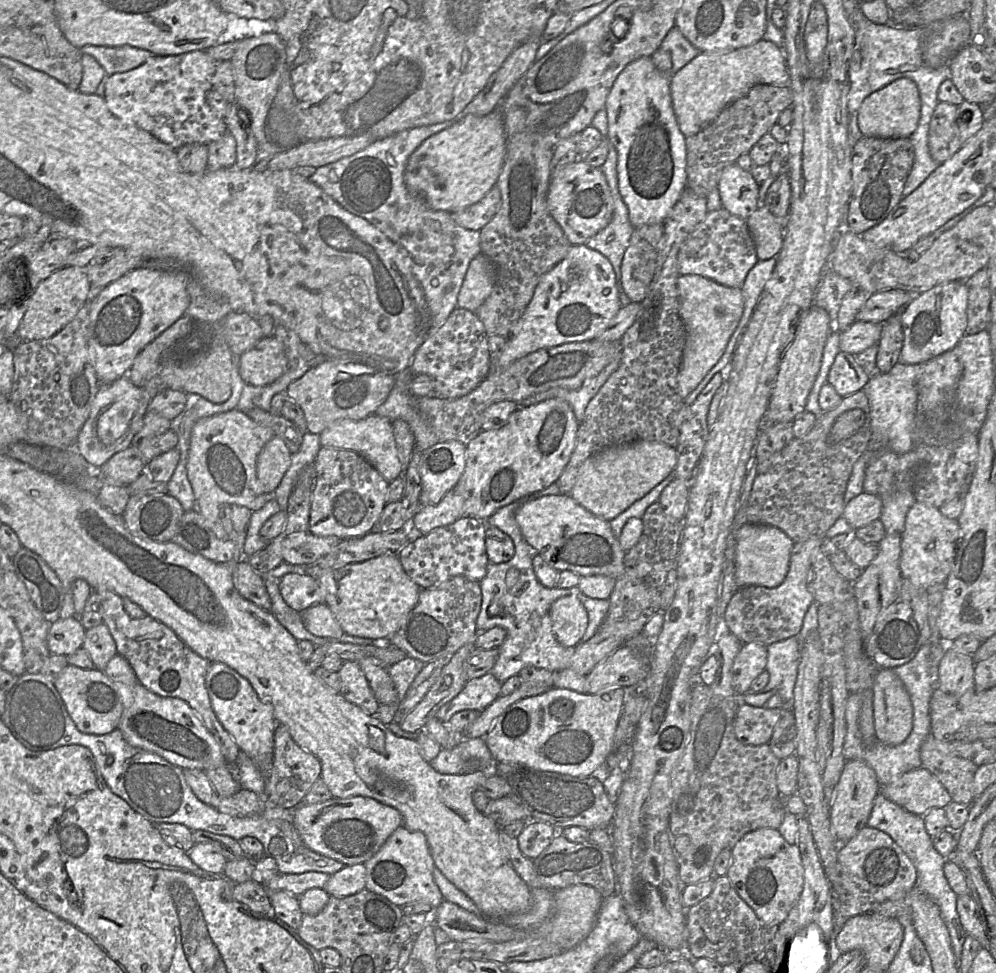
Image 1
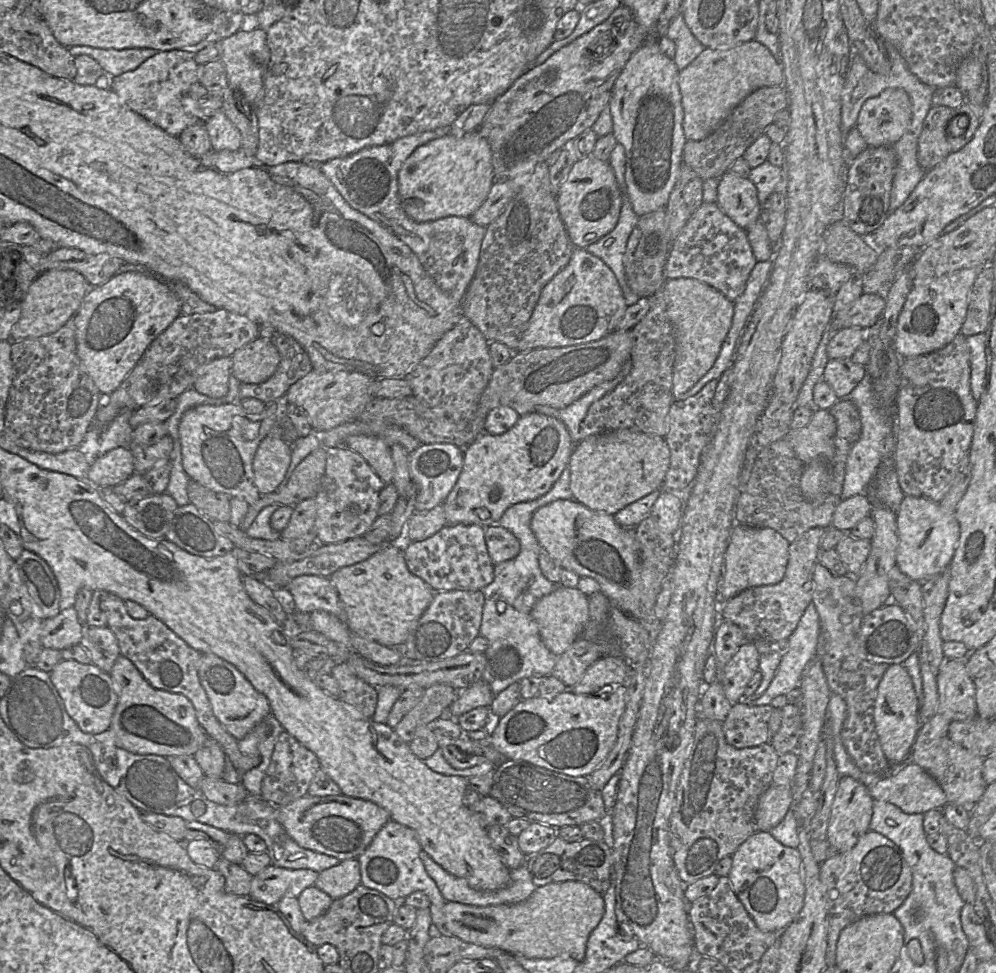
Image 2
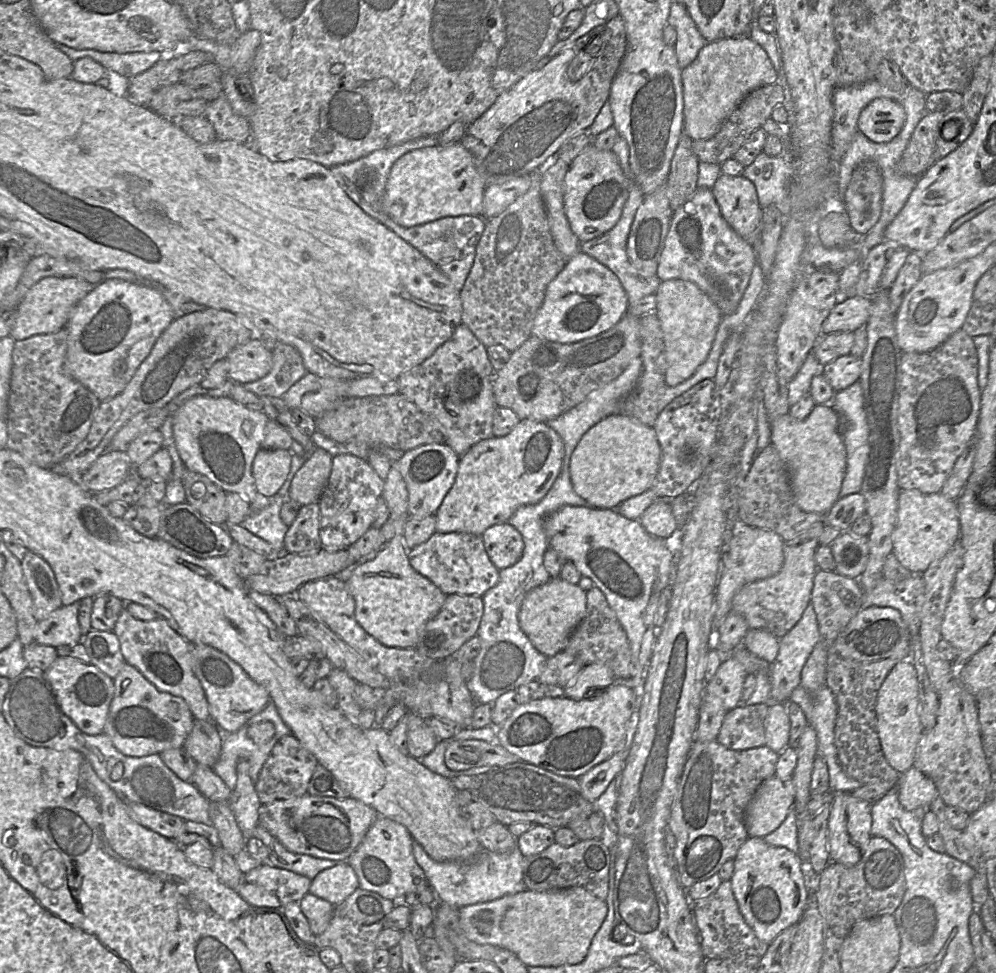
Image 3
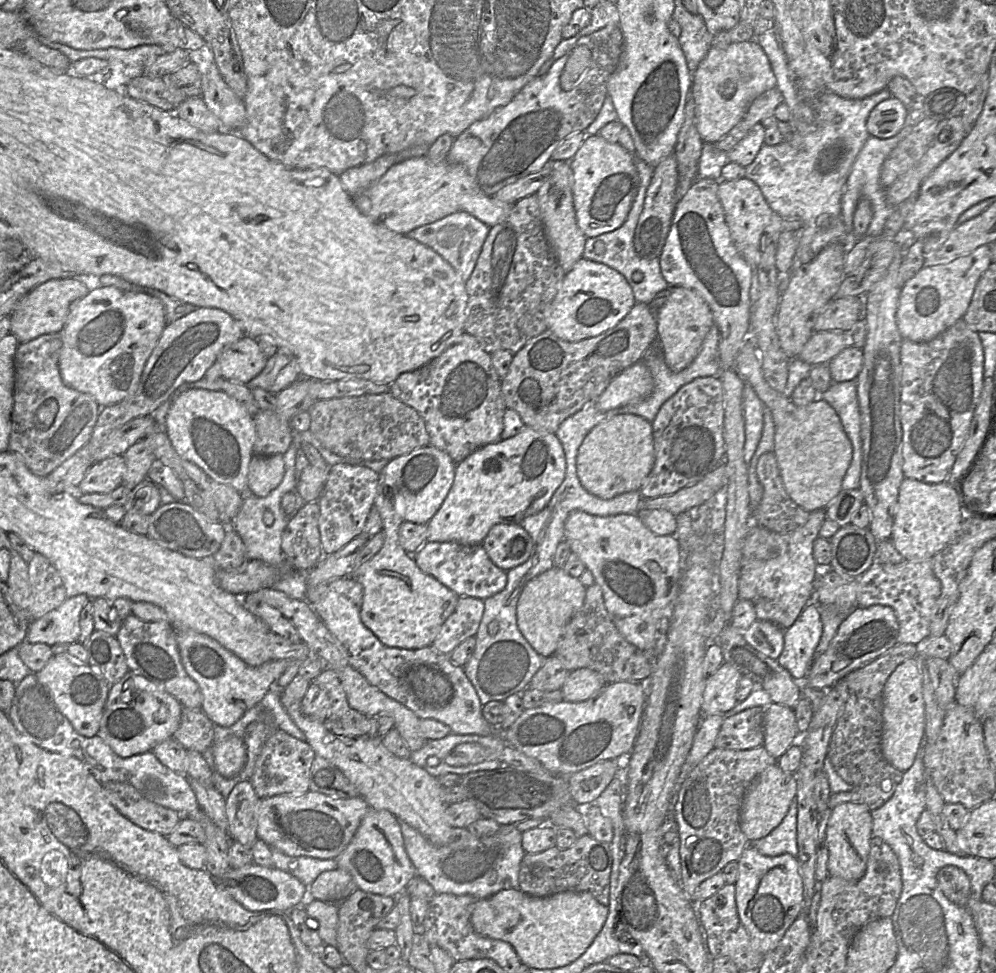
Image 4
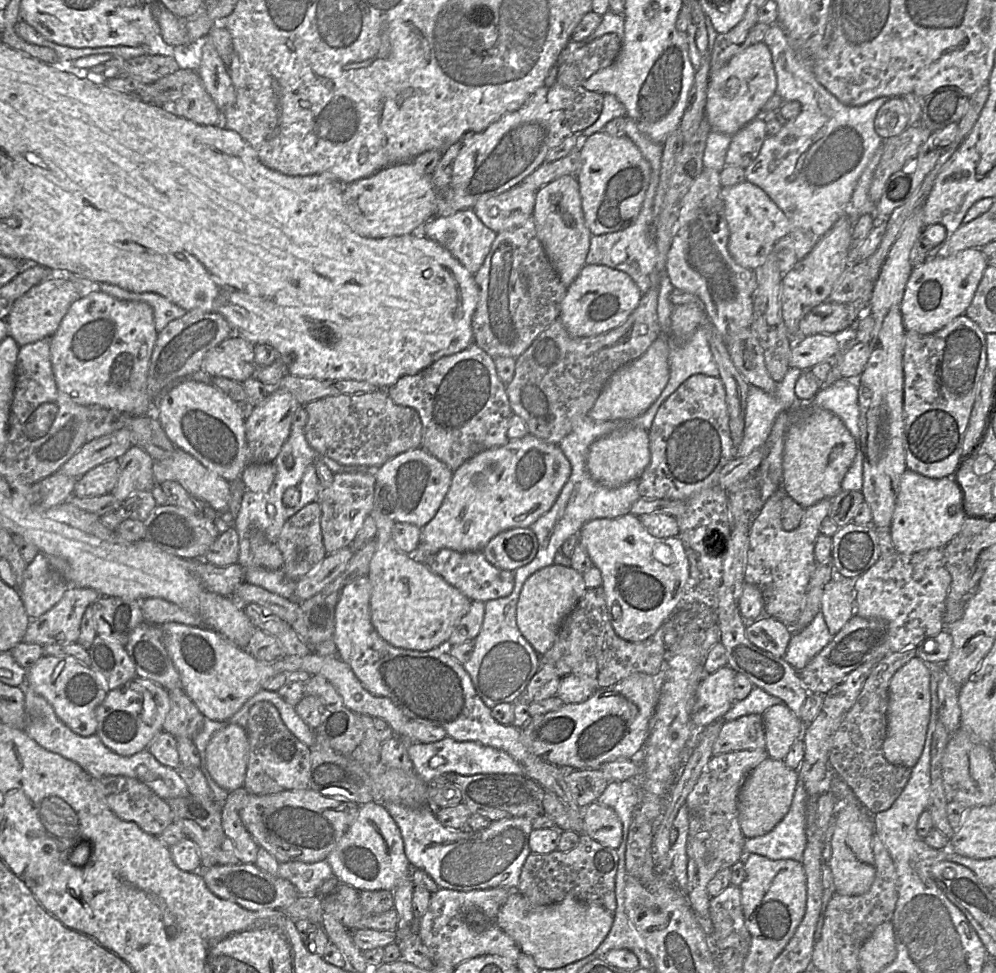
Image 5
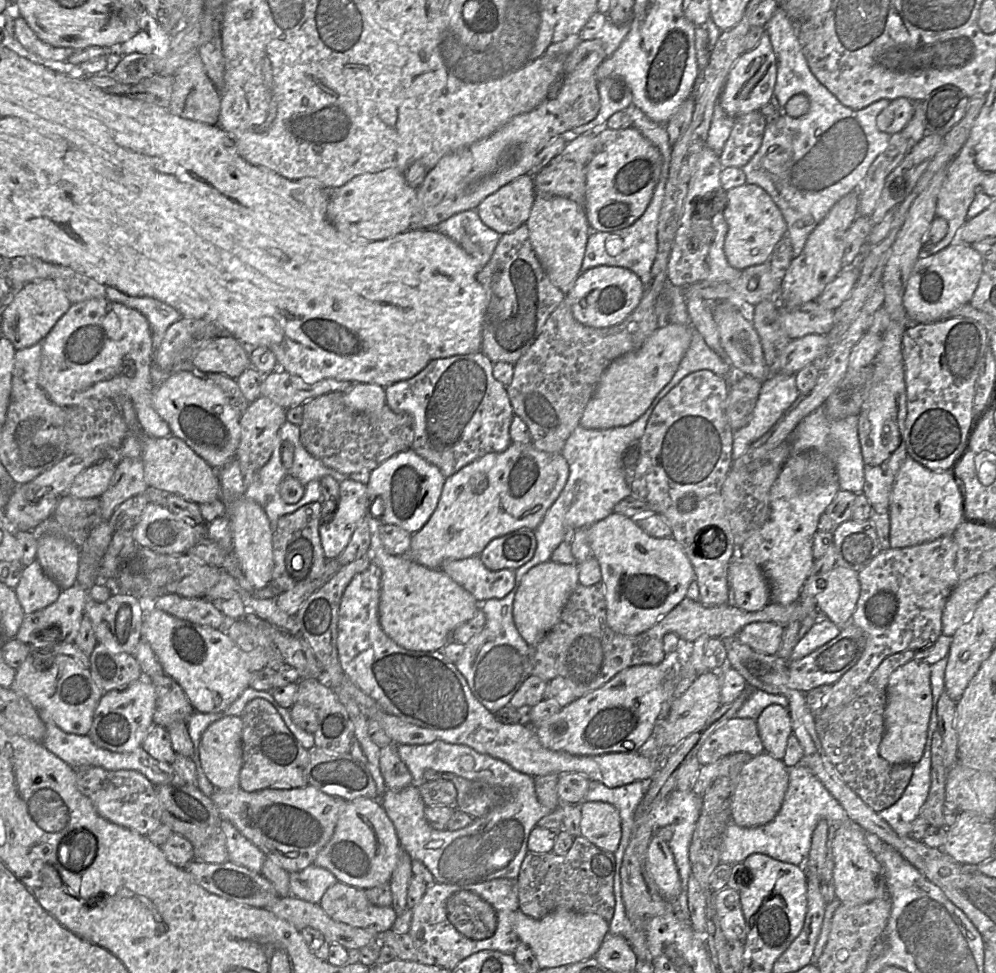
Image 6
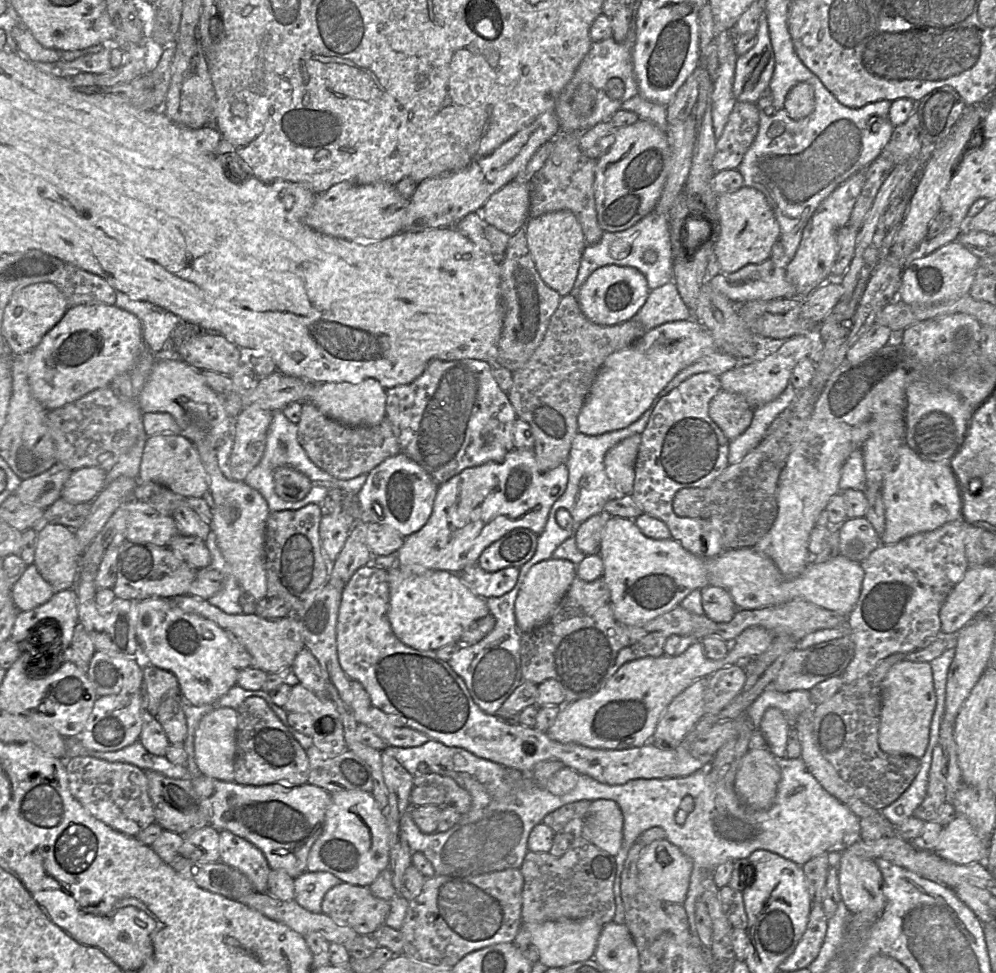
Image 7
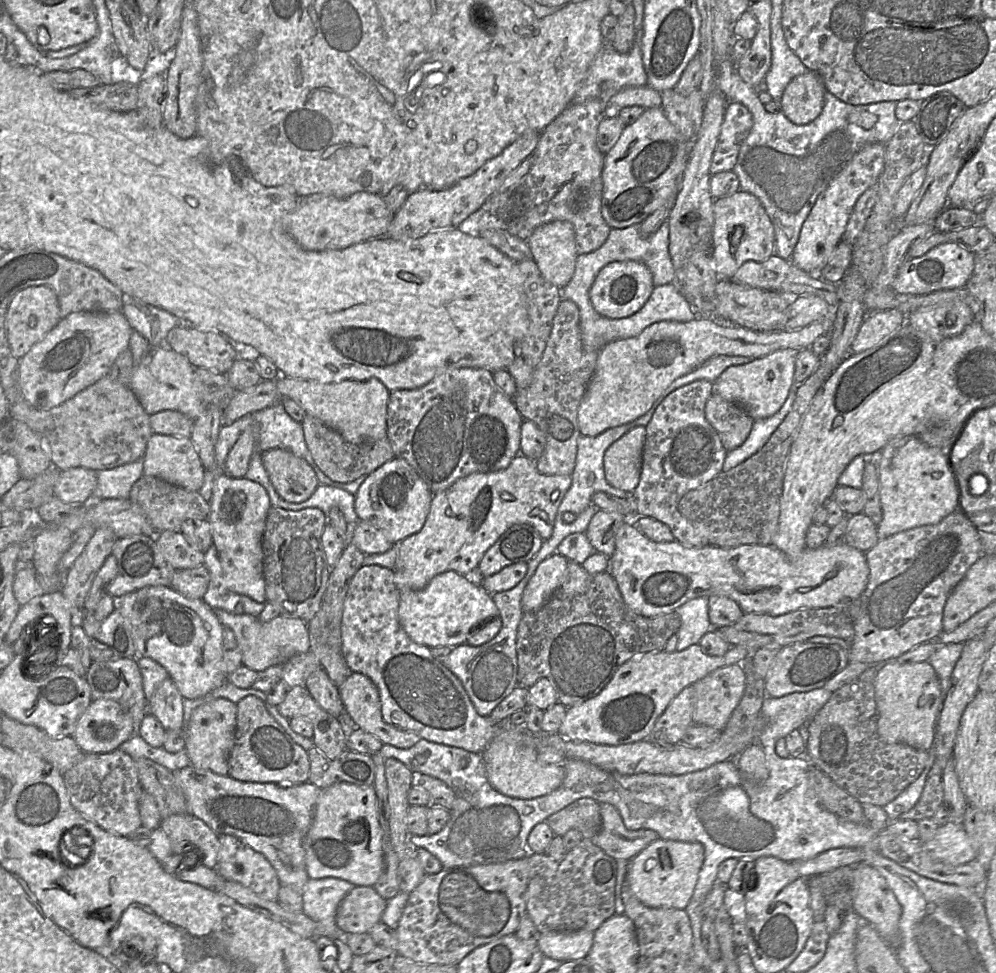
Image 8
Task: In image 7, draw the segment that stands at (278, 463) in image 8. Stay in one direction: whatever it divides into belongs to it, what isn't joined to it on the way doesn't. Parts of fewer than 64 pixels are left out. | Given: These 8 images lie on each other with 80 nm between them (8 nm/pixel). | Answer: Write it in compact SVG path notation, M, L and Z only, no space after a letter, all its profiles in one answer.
M280 466L274 470L276 493L285 501L298 502L306 497L312 488L311 480L290 466Z

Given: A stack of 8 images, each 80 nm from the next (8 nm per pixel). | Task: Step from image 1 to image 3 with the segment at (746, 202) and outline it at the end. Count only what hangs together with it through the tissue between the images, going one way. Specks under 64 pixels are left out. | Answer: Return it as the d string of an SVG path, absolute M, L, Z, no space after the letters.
M722 173L712 192L729 226L750 244L755 242L761 231L763 208L753 182Z

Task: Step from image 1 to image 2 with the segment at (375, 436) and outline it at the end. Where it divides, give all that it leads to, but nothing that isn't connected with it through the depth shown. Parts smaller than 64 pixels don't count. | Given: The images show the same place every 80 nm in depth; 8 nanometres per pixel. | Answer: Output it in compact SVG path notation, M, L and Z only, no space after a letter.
M353 435L345 439L343 446L358 453L385 484L392 483L394 476L392 445L378 437Z

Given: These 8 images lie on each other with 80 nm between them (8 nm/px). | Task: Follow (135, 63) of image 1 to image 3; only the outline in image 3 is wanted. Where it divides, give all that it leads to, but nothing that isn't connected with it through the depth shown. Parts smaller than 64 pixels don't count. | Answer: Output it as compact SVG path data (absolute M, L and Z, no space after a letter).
M56 44L73 62L82 57L90 57L105 69L110 69L122 76L132 78L148 70L162 58L158 51L116 53L102 52L94 49L77 50L63 44Z

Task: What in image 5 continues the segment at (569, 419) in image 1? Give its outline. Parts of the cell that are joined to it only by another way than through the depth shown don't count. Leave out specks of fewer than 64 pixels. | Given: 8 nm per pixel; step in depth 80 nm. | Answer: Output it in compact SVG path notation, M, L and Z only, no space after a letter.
M530 433L522 438L509 440L501 447L477 454L453 472L441 506L421 529L418 548L407 556L416 562L425 563L427 558L442 549L462 553L482 551L493 537L503 531L529 528L553 506L570 473L570 463L559 446L543 442Z

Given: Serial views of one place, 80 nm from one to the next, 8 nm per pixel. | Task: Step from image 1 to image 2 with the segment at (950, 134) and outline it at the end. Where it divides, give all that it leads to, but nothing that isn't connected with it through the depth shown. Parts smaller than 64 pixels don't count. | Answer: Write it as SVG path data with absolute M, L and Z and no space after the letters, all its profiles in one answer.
M932 106L923 122L917 160L925 171L931 170L951 153L946 136L946 126L951 118L952 108Z

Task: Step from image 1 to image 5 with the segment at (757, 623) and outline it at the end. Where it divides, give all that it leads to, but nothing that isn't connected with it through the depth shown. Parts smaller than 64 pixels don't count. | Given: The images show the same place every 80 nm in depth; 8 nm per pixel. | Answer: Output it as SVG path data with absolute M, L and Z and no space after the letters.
M777 489L763 504L750 525L749 548L744 567L744 581L756 585L763 596L764 614L793 626L803 605L806 587L818 565L814 557L814 546L822 521L828 516L831 499L822 499L805 508L800 525L791 531L782 527L782 501L786 492Z

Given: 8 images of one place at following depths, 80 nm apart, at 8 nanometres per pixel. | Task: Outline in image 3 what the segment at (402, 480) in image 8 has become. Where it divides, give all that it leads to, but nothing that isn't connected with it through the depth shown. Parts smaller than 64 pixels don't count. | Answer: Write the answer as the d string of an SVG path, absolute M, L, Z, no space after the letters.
M427 444L407 451L396 466L404 478L408 490L409 518L422 519L434 515L452 487L458 471L460 457L451 447L442 444Z

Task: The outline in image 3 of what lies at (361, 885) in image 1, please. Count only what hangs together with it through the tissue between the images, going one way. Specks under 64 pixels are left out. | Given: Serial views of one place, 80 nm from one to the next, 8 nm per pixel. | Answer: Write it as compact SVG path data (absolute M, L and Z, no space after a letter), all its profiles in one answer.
M346 860L318 873L312 880L309 893L337 905L359 886L358 876Z

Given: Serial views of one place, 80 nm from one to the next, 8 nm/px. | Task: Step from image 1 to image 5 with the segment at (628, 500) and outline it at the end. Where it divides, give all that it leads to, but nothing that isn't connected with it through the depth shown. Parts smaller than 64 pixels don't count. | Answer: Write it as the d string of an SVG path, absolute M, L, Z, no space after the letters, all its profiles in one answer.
M624 425L594 441L587 455L586 467L591 478L602 486L615 489L638 480L650 462L648 431Z

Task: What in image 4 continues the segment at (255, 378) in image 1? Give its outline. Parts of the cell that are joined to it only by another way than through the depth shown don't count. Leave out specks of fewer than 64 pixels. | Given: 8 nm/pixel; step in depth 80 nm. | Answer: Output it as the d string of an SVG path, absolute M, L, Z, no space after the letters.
M244 335L225 347L217 362L222 378L246 384L262 372L268 359L259 347L259 340Z

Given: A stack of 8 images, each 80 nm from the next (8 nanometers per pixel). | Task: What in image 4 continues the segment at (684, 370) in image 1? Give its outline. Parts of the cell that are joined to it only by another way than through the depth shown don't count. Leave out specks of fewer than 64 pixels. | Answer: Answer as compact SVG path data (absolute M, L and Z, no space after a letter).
M681 286L669 287L671 292L667 301L661 306L661 308L656 310L655 314L658 332L657 339L659 341L664 361L668 368L672 372L678 373L689 366L689 364L698 355L705 336L709 332L710 328L714 325L714 320L708 304L697 292Z

